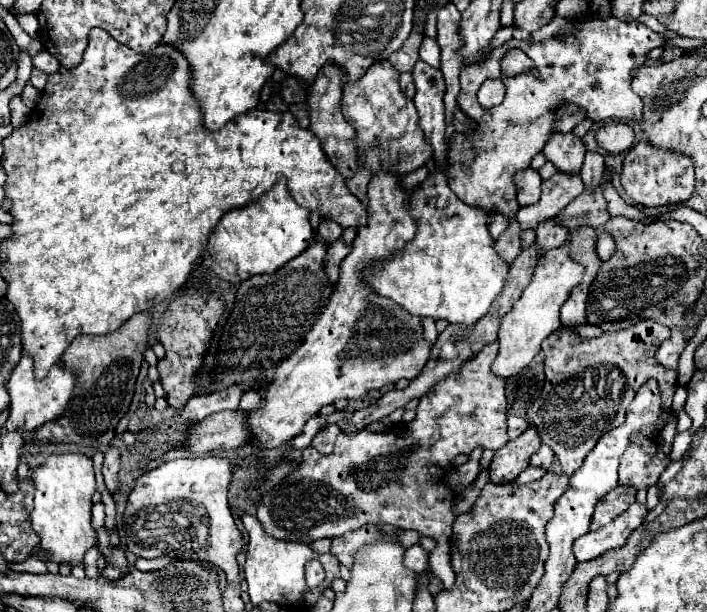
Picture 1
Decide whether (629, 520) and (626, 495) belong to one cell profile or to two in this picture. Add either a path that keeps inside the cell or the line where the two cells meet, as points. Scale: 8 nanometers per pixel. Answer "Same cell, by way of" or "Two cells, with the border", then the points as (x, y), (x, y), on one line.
Two cells, with the border (589, 530), (596, 531), (596, 529), (601, 529), (604, 525), (608, 525), (608, 523), (622, 515), (624, 511), (627, 511), (636, 502)

